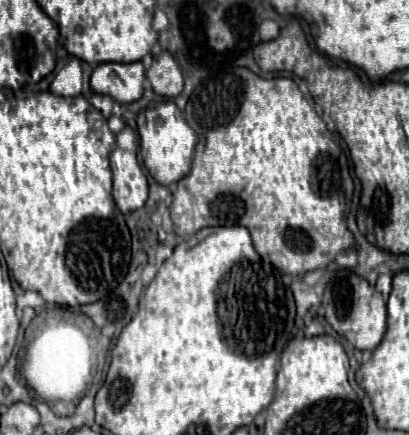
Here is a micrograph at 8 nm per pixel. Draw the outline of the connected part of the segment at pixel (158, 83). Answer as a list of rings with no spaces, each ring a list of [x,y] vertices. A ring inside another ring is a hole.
[[[162,50],[154,58],[152,66],[146,70],[146,78],[150,80],[154,92],[160,96],[166,96],[166,98],[178,96],[184,88],[182,70],[176,64],[176,60],[170,56],[170,52],[166,52],[166,50]]]

